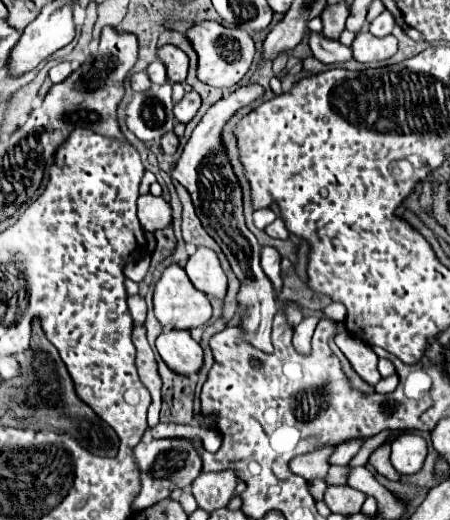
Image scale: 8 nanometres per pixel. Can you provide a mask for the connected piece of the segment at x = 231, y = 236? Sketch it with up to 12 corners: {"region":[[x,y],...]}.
{"region":[[245,85],[203,115],[171,175],[241,283],[243,341],[273,353],[283,303],[259,265],[241,187],[221,145]]}

